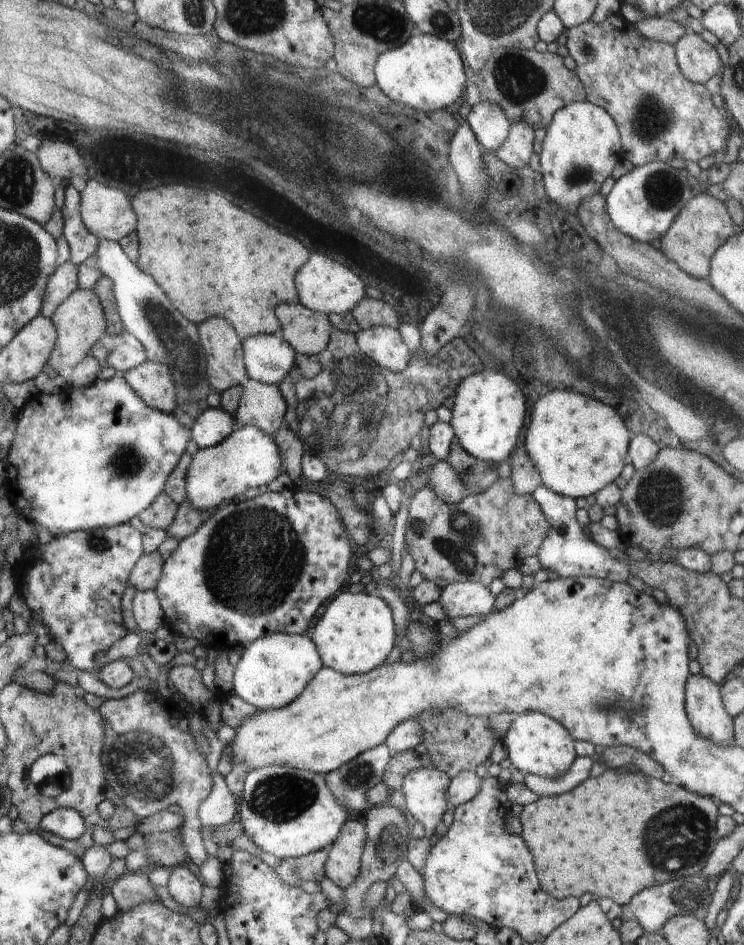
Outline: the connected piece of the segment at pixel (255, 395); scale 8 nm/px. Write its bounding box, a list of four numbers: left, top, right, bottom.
[235,378,286,436]

